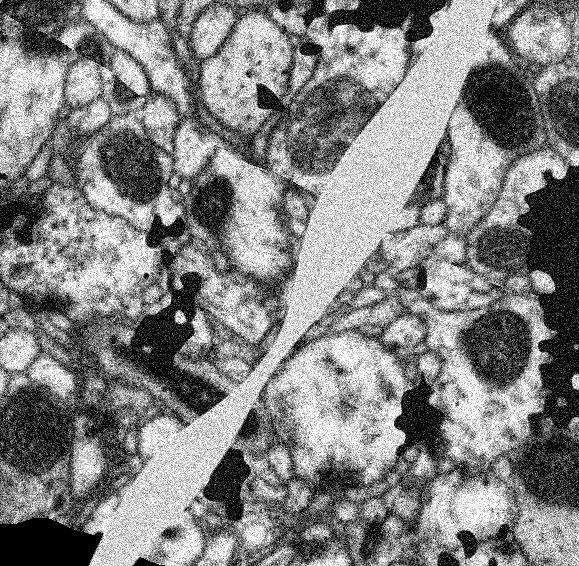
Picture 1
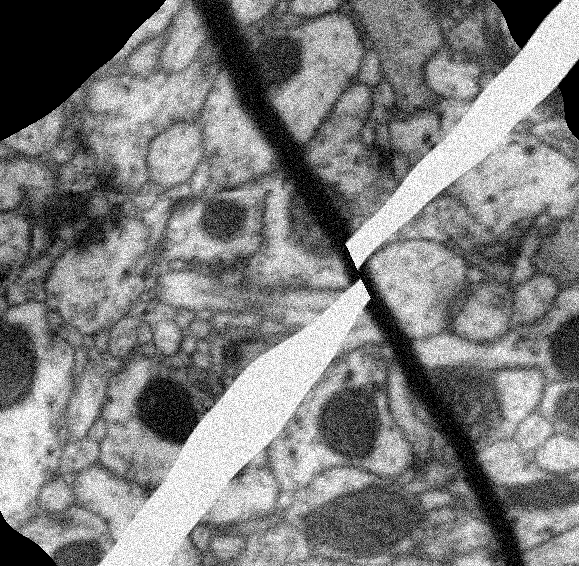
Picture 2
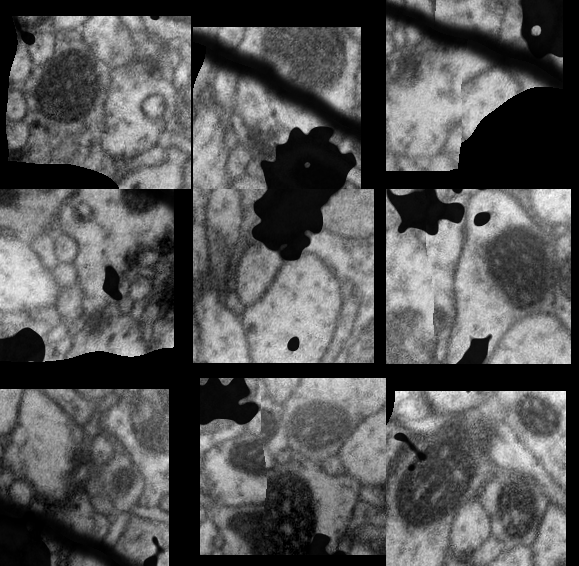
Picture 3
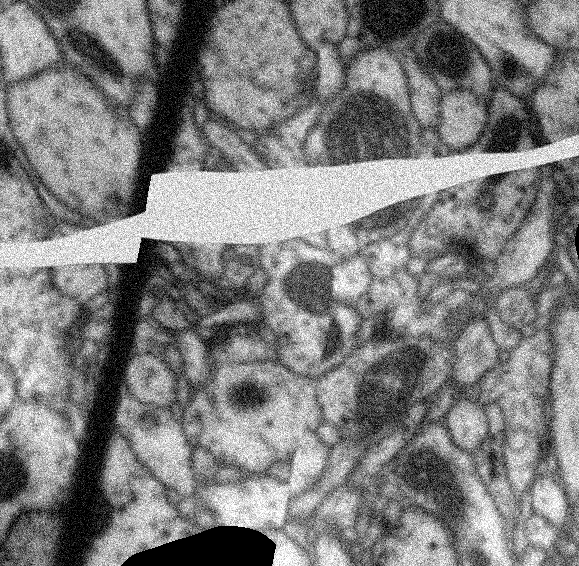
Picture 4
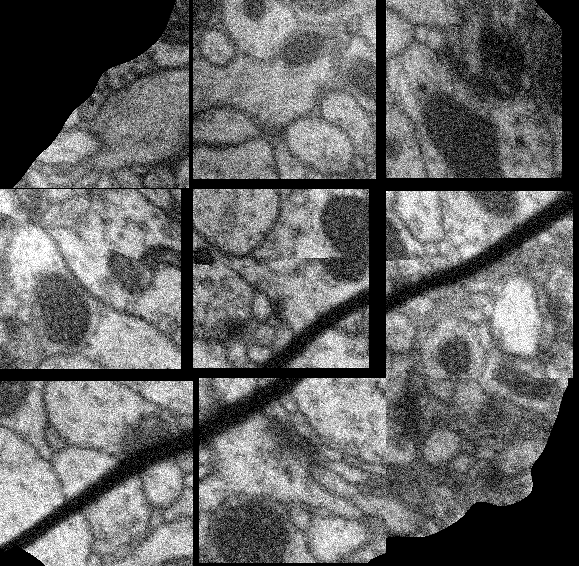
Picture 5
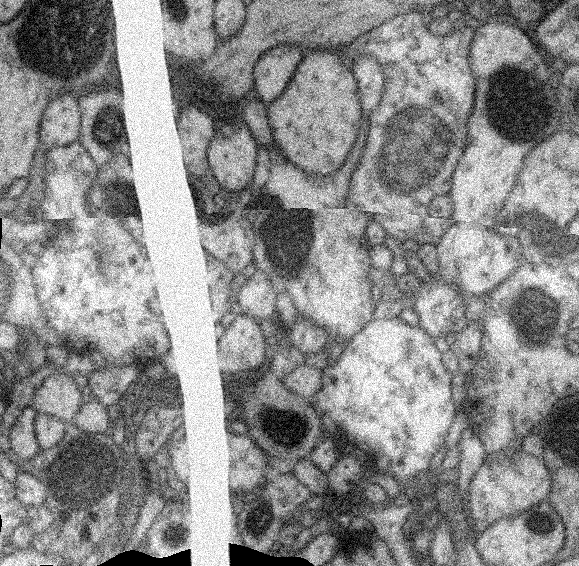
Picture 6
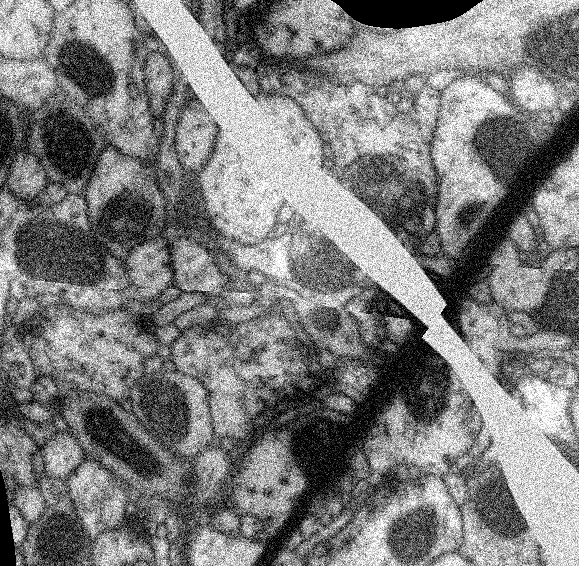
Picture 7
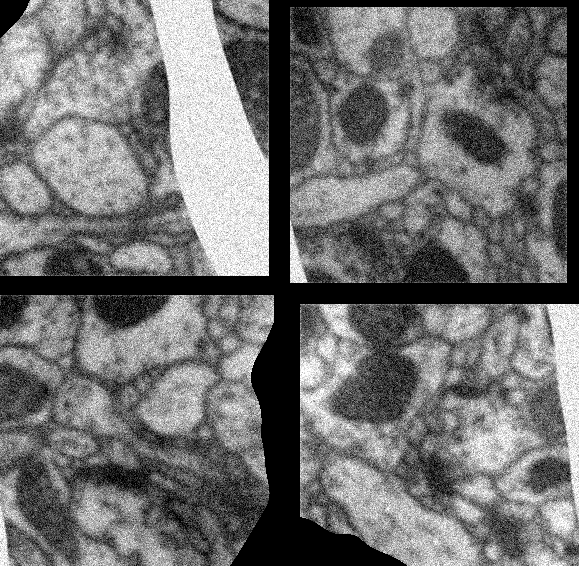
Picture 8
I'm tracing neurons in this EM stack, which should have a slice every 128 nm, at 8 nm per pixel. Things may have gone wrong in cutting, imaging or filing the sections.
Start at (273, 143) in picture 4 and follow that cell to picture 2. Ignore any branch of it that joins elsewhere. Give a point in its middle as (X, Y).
(419, 435)

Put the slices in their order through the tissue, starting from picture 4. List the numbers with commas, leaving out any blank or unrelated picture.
4, 2, 8, 7, 3, 1, 6, 5

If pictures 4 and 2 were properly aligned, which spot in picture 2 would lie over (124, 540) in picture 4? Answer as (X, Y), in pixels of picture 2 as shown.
(5, 418)

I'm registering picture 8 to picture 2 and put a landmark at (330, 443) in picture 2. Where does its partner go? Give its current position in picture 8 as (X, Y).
(23, 316)

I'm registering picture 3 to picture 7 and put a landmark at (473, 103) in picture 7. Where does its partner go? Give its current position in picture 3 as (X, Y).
(501, 211)

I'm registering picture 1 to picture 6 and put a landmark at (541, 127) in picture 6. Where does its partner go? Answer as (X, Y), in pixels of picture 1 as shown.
(517, 138)

